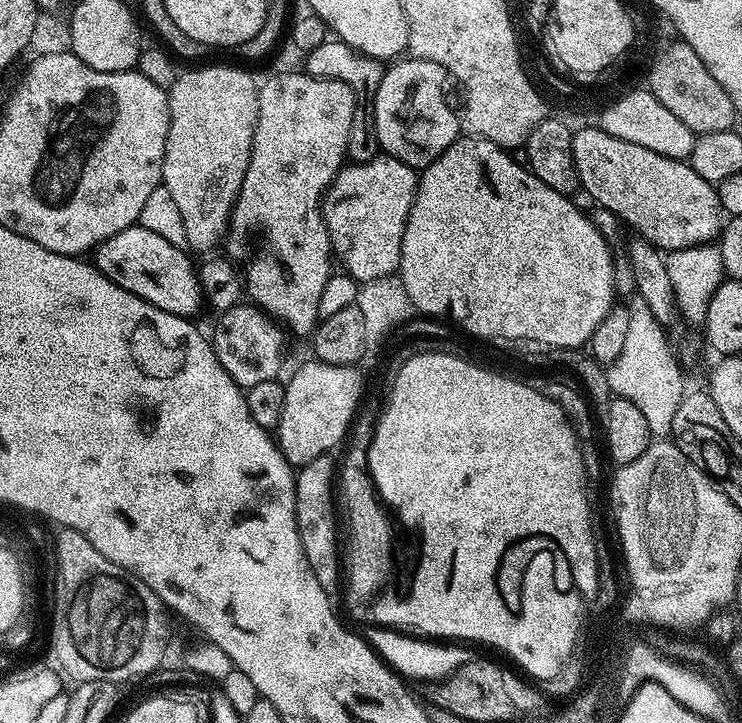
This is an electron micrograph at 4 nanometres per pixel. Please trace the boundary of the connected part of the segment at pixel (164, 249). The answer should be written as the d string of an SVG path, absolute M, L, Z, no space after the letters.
M140 227L122 230L95 249L96 269L106 274L110 282L122 286L122 290L149 300L155 308L161 308L175 316L195 317L200 304L205 303L204 293L200 290L197 265L192 265L191 258L187 256L189 253L183 247L180 249L178 245L171 244L162 233L155 232L152 228Z

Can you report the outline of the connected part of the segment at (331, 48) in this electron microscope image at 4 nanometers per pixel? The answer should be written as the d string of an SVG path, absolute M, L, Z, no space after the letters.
M327 38L317 49L307 53L303 60L302 68L308 75L346 82L346 86L350 86L350 90L356 95L356 113L352 123L352 139L347 159L353 164L369 164L375 156L381 155L378 126L374 122L374 102L378 94L378 86L382 86L385 65L373 56L367 56L366 53L351 48L345 40L339 38Z

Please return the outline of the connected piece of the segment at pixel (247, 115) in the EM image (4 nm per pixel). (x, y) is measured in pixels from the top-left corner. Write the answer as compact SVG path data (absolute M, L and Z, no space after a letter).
M216 64L213 68L198 68L202 66L196 66L193 72L184 72L181 71L179 75L176 77L176 81L174 82L174 86L172 88L167 89L168 94L168 137L166 138L166 154L164 155L164 178L162 181L163 191L168 191L168 196L172 199L172 204L176 207L176 212L180 215L180 224L184 227L184 236L188 239L187 247L189 249L197 248L198 251L204 252L207 248L212 248L216 243L223 241L225 239L227 230L228 230L228 222L232 219L232 208L236 205L236 196L240 193L240 187L242 186L242 178L246 174L246 166L250 162L250 154L252 153L252 139L254 138L254 130L256 129L256 119L258 118L258 98L260 97L260 93L258 91L258 80L255 80L254 77L251 76L248 72L243 72L240 68L227 68L224 64Z

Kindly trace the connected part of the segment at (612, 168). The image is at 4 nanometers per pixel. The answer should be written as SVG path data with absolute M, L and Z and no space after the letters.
M598 126L577 128L572 134L574 166L578 170L581 189L599 207L610 210L617 221L629 224L635 235L649 240L655 248L669 253L683 248L698 247L715 241L722 232L722 213L714 185L706 182L702 174L692 169L691 163L666 158L646 146L634 146L634 142L622 142L614 134L606 134Z

